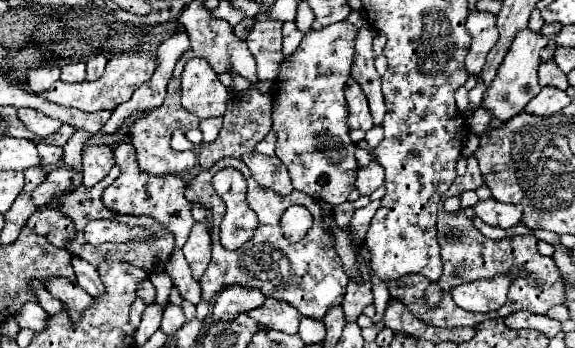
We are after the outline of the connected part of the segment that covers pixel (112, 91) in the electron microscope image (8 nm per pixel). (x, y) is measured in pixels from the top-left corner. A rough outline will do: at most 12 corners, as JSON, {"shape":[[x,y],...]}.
{"shape":[[154,52],[112,56],[96,82],[38,94],[82,112],[114,110],[152,78]]}

